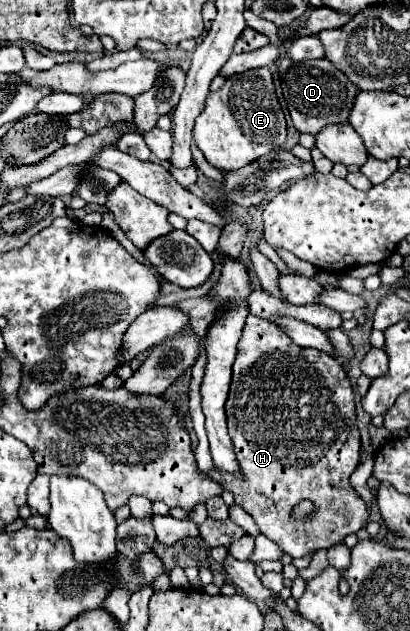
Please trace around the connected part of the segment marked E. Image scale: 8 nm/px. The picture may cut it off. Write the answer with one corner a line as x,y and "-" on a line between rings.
255,68
227,78
225,86
211,92
203,112
195,118
193,140
209,164
227,172
247,166
263,154
285,144
285,114
279,106
273,74
269,68

